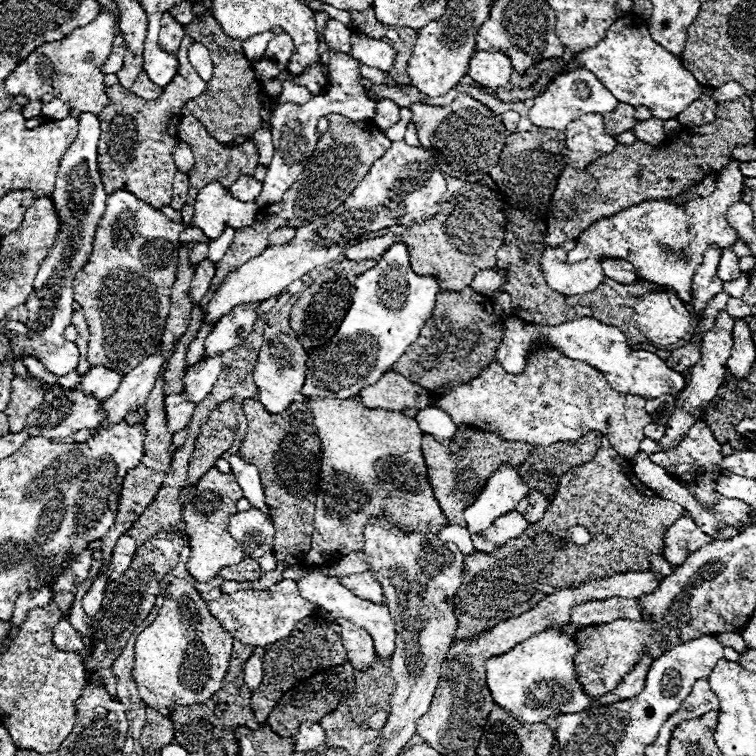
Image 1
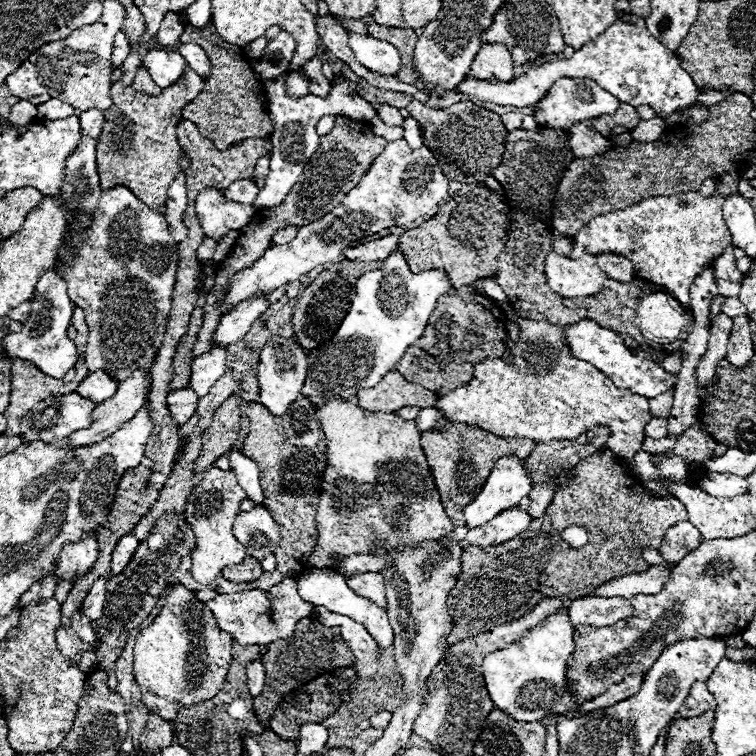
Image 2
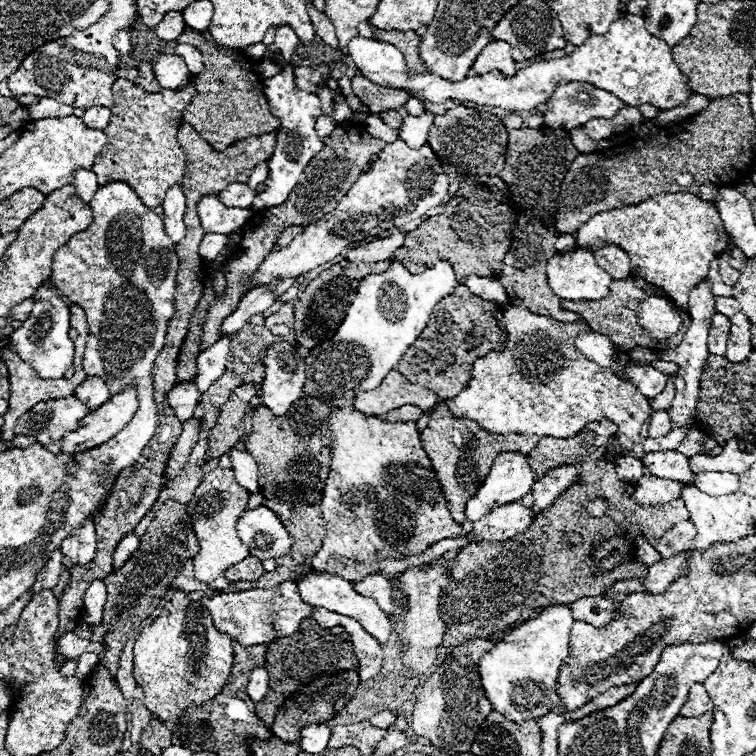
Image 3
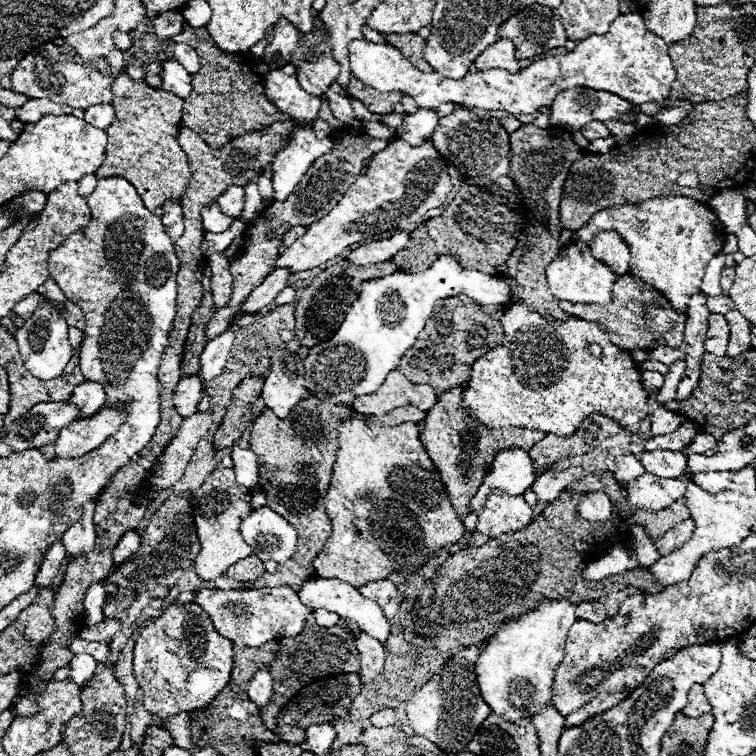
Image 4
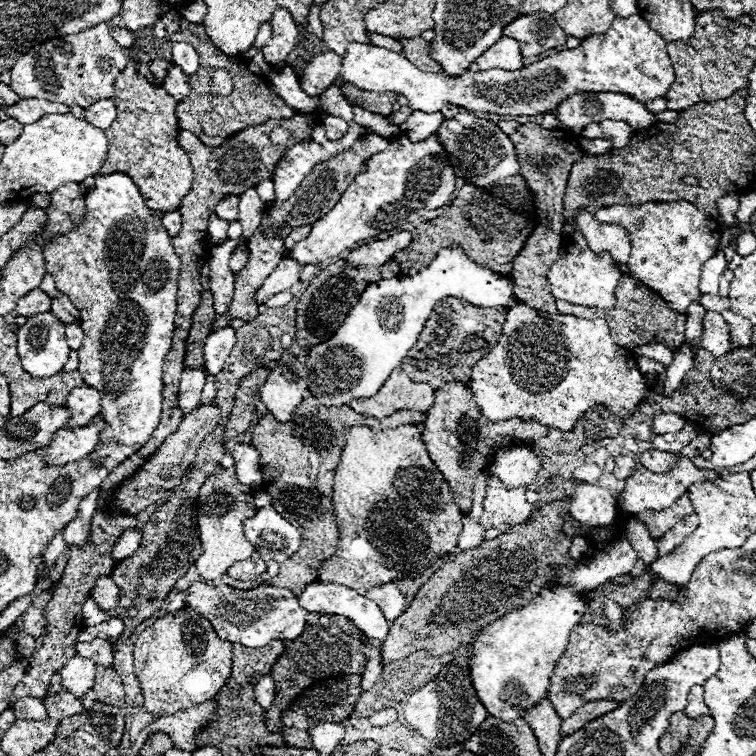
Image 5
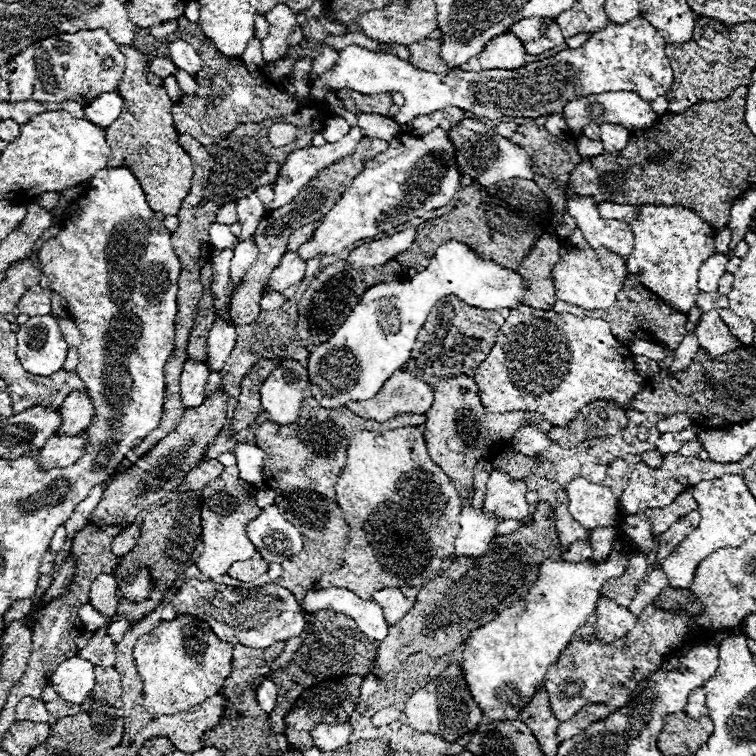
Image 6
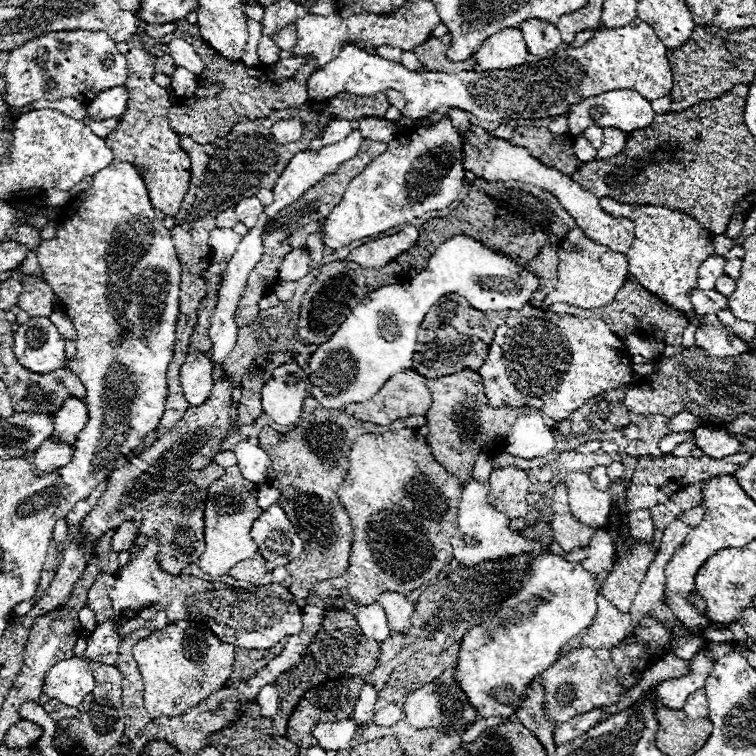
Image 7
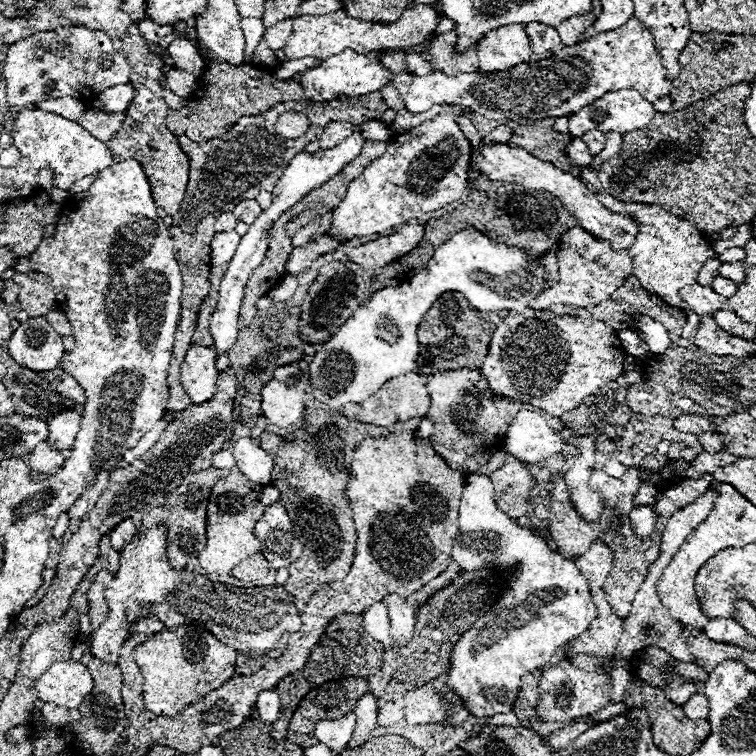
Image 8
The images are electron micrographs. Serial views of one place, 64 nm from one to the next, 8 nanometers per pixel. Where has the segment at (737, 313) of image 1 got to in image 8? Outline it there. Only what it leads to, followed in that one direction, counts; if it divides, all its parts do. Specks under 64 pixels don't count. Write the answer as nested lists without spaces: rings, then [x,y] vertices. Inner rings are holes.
[[[702,284],[686,286],[678,292],[678,296],[682,298],[682,302],[686,302],[684,308],[696,312],[698,316],[708,314],[708,312],[716,312],[722,308],[720,296],[710,286],[702,286]]]

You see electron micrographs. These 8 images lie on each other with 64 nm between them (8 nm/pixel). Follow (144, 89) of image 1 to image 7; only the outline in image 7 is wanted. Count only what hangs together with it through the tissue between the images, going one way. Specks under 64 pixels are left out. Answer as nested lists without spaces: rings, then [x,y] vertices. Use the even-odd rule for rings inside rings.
[[[168,54],[156,60],[156,72],[158,72],[158,74],[166,74],[166,76],[170,76],[174,70],[176,70],[176,66],[174,66],[174,62],[172,62],[172,58],[170,58]]]

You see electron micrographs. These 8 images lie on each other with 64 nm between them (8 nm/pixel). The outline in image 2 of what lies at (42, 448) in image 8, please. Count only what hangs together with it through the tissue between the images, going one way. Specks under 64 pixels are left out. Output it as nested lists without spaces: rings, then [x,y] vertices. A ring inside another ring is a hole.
[[[136,370],[130,378],[120,382],[116,394],[94,408],[90,428],[76,430],[68,436],[68,448],[82,448],[94,442],[102,442],[106,436],[114,434],[124,422],[132,420],[134,414],[142,408],[148,386],[148,374]]]

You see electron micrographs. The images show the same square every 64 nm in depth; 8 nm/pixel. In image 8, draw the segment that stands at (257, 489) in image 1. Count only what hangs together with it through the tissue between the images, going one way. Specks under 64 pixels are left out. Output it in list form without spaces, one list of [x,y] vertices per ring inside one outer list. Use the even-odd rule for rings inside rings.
[[[250,436],[238,438],[236,444],[232,446],[232,454],[234,454],[236,466],[246,478],[250,478],[252,482],[270,484],[270,472],[274,462]]]

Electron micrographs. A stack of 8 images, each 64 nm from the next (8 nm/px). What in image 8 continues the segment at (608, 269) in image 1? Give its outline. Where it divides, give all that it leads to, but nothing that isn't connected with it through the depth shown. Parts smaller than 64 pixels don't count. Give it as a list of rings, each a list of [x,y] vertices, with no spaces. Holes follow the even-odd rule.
[[[484,144],[480,152],[472,152],[472,160],[478,162],[480,172],[486,174],[490,180],[502,180],[508,184],[520,184],[526,190],[546,190],[554,194],[562,202],[562,206],[576,216],[578,226],[582,226],[586,232],[594,234],[600,240],[608,240],[614,250],[630,248],[630,244],[638,234],[638,222],[634,222],[634,218],[628,218],[628,214],[606,210],[606,206],[598,202],[598,198],[580,182],[580,178],[576,178],[570,172],[564,172],[562,168],[556,168],[552,162],[536,158],[524,148],[510,148],[504,144]]]

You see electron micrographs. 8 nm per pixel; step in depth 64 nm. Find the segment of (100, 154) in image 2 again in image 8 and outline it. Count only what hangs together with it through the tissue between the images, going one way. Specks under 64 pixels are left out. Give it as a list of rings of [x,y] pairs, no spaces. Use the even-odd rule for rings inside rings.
[[[124,38],[124,48],[120,50],[130,66],[134,68],[134,72],[130,74],[130,82],[134,84],[134,98],[130,102],[130,106],[126,108],[126,118],[122,122],[122,128],[106,142],[106,146],[110,146],[114,160],[126,160],[126,158],[136,158],[148,180],[152,186],[152,196],[154,202],[170,216],[174,216],[180,210],[180,202],[184,198],[186,192],[186,184],[188,184],[188,156],[182,152],[182,148],[178,146],[176,136],[166,128],[166,114],[168,114],[168,106],[162,98],[162,86],[156,78],[162,78],[164,70],[164,62],[158,68],[158,54],[152,54],[148,50],[146,44],[142,44],[142,38]]]

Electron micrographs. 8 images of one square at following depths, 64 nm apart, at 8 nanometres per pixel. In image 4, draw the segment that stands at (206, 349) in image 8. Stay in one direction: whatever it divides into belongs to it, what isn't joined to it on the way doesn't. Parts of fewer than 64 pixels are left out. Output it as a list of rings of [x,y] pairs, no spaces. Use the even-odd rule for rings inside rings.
[[[198,374],[182,376],[174,392],[174,406],[182,418],[188,418],[196,412],[196,406],[202,398],[202,380]]]

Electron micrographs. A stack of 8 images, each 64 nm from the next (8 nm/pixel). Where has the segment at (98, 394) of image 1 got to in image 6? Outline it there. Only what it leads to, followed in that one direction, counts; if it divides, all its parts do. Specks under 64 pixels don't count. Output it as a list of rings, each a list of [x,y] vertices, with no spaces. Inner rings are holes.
[[[72,392],[60,406],[60,414],[62,414],[62,428],[58,428],[58,434],[78,434],[90,426],[94,406],[86,398],[86,394]]]

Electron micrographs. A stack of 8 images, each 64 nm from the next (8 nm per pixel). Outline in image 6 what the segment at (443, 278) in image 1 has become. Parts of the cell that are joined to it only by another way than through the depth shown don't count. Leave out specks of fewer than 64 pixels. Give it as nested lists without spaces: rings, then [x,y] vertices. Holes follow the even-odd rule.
[[[478,182],[464,186],[460,190],[460,194],[462,196],[458,198],[454,210],[450,210],[448,214],[444,214],[440,218],[422,222],[416,228],[414,246],[410,246],[410,250],[406,250],[406,252],[398,254],[398,258],[394,258],[402,266],[404,274],[414,276],[414,274],[422,272],[428,266],[428,260],[434,256],[436,246],[446,244],[448,240],[462,240],[462,242],[470,244],[472,248],[476,248],[478,254],[498,260],[506,268],[516,268],[522,262],[522,258],[526,258],[526,254],[534,248],[534,242],[550,226],[550,206],[548,206],[548,210],[544,210],[544,206],[538,206],[536,216],[530,212],[522,212],[522,214],[512,212],[504,206],[498,206],[492,200],[486,186],[482,186]]]

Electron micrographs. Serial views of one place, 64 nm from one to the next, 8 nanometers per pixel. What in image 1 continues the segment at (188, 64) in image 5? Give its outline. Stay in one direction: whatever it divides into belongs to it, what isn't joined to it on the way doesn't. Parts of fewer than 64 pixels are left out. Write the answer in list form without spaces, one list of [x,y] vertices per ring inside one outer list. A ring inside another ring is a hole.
[[[194,42],[194,44],[188,48],[188,60],[190,60],[192,68],[198,72],[198,76],[200,76],[204,82],[208,82],[208,80],[212,78],[214,64],[212,64],[212,60],[210,60],[210,52],[208,52],[202,44]]]

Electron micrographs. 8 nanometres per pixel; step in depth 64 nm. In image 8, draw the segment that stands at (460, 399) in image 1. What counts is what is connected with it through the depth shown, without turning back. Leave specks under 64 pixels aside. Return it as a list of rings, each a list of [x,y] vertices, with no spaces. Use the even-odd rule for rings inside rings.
[[[526,308],[524,312],[510,312],[504,322],[494,330],[486,360],[482,364],[482,374],[486,376],[492,392],[538,406],[546,414],[562,416],[566,410],[576,408],[588,394],[618,378],[622,374],[624,356],[626,352],[618,336],[608,330],[606,324],[600,320],[582,320],[570,314],[558,316],[548,310],[540,312],[534,308]]]

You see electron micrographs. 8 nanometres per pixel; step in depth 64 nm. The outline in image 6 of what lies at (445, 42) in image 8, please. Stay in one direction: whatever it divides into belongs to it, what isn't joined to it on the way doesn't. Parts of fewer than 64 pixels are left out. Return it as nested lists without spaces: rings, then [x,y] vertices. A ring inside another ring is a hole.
[[[422,40],[412,44],[410,48],[410,62],[426,72],[452,72],[454,68],[450,68],[442,58],[440,58],[440,40]]]

